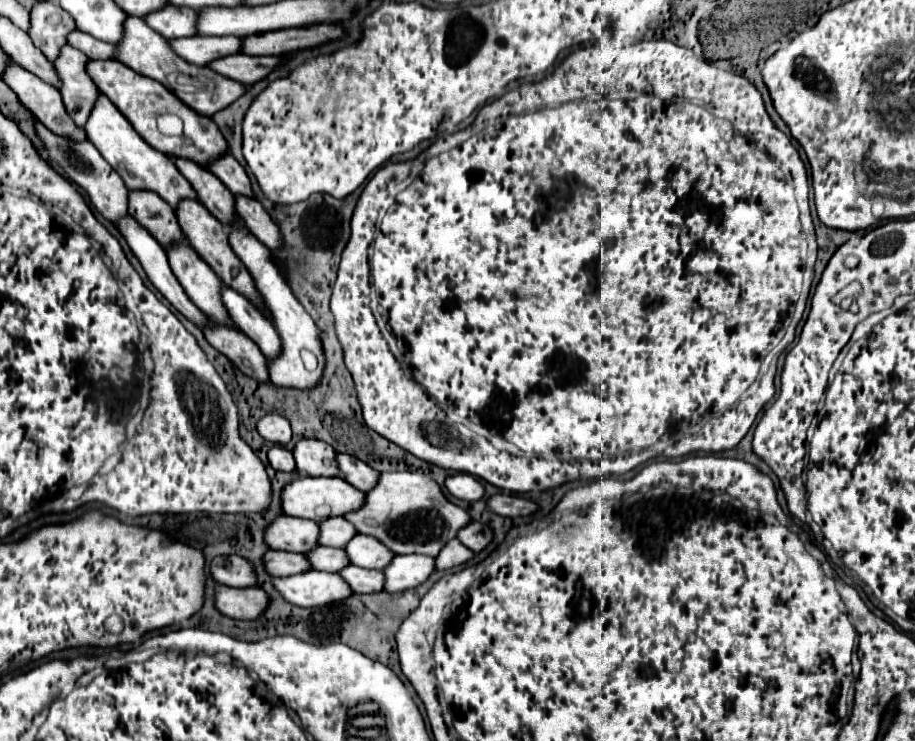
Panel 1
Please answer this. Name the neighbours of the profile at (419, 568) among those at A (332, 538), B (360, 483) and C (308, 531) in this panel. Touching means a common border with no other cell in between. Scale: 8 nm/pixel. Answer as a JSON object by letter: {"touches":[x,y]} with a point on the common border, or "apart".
{"A":"apart","B":"apart","C":"apart"}

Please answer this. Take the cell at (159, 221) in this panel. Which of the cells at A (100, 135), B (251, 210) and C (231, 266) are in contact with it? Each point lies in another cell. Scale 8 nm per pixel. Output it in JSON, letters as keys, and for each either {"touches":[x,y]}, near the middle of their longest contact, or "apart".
{"A":{"touches":[154,191]},"B":"apart","C":{"touches":[178,223]}}

